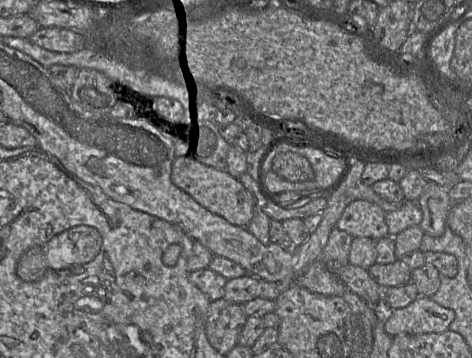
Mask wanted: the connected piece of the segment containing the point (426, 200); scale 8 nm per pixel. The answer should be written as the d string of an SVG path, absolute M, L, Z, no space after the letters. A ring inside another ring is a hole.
M427 181L416 203L422 211L422 220L419 226L423 232L432 237L442 236L448 213L453 205L448 195L448 188Z

